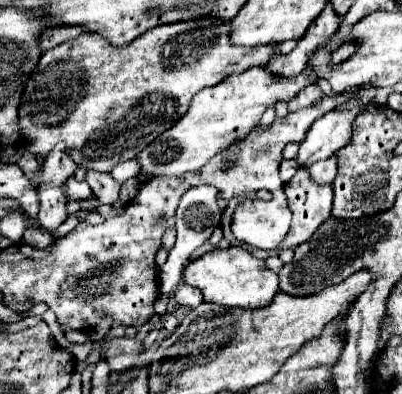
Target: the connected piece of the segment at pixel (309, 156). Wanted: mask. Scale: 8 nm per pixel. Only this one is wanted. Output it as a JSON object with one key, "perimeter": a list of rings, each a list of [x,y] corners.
{"perimeter":[[[375,102],[365,104],[363,108],[351,108],[351,110],[333,110],[315,120],[311,130],[307,132],[307,138],[299,146],[297,162],[299,166],[307,168],[317,160],[325,160],[333,156],[339,148],[343,148],[351,134],[353,134],[353,122],[357,114],[363,110],[377,106]]]}

